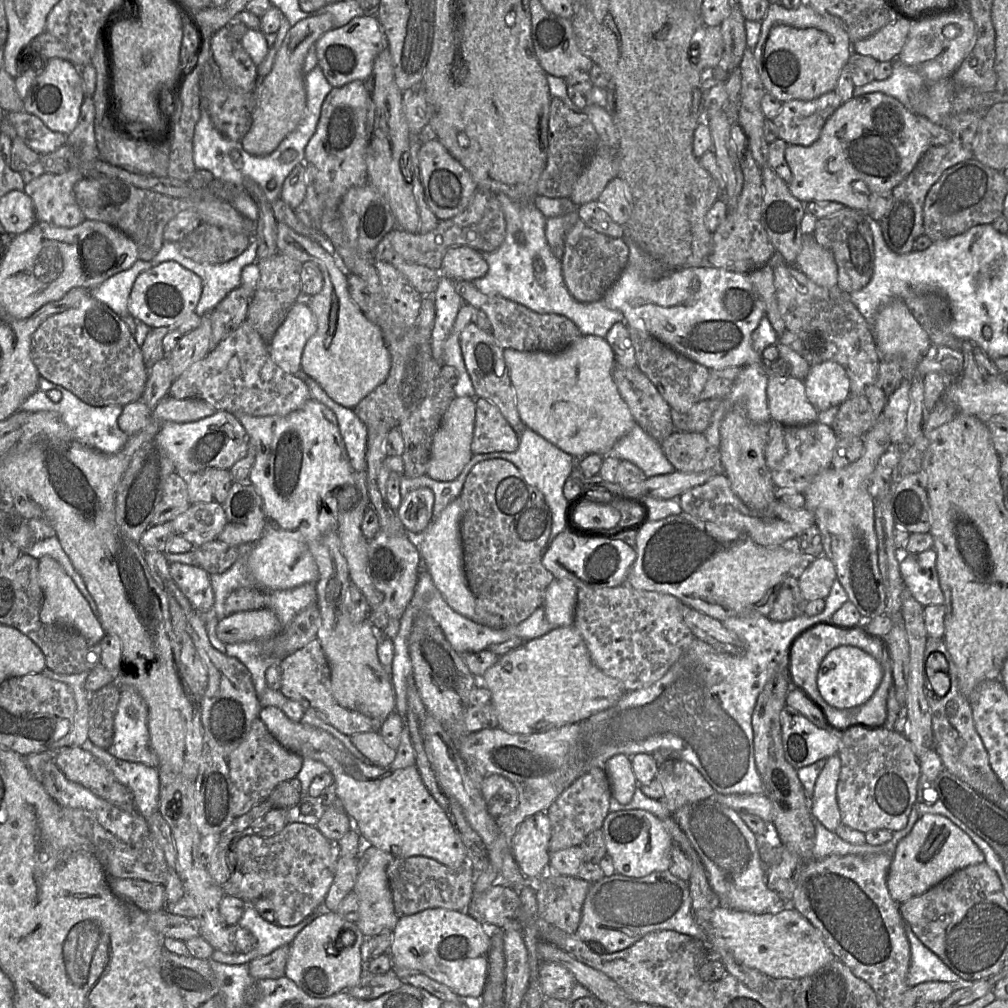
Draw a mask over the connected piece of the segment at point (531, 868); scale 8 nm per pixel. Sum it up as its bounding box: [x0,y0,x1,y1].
[511,812,551,881]

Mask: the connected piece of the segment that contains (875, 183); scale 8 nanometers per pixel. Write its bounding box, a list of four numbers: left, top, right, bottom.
[785,92,931,212]

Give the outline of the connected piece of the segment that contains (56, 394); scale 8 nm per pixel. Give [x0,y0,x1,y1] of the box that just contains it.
[21,377,128,454]

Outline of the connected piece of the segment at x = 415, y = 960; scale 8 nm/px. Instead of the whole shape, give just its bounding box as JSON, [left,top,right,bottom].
[389,908,491,1002]

